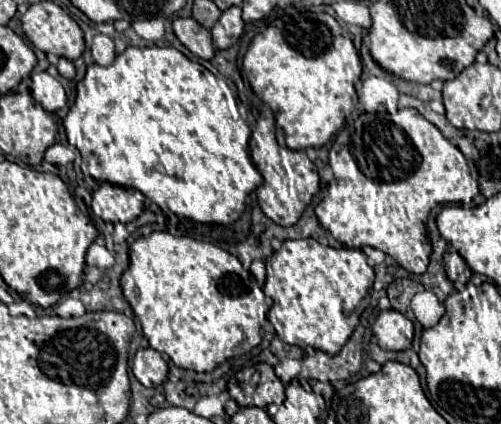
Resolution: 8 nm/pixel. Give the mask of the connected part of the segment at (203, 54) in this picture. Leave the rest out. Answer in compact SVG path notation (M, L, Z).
M178 17L172 23L176 37L180 39L180 43L192 51L194 55L198 55L200 59L212 59L214 57L214 47L212 47L212 35L206 27L202 27L196 19L192 17Z

